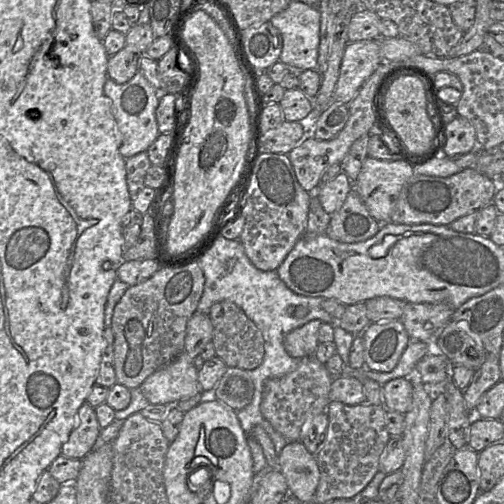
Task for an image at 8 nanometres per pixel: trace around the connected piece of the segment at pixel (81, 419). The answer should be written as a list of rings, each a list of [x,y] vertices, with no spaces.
[[[85,401],[78,410],[76,424],[68,440],[62,445],[61,454],[67,458],[83,459],[91,451],[100,430],[94,408]]]

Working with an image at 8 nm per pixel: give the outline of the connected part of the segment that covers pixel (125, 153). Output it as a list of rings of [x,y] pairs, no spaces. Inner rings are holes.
[[[137,71],[132,79],[123,84],[118,84],[108,77],[104,85],[104,93],[110,99],[114,118],[121,134],[119,151],[122,157],[127,159],[147,151],[160,134],[156,120],[159,93],[140,71]]]

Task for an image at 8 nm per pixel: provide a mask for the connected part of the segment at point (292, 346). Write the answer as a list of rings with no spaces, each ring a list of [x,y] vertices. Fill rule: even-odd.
[[[312,320],[307,324],[287,333],[283,340],[286,352],[296,358],[310,358],[318,347],[318,330],[322,321]]]

